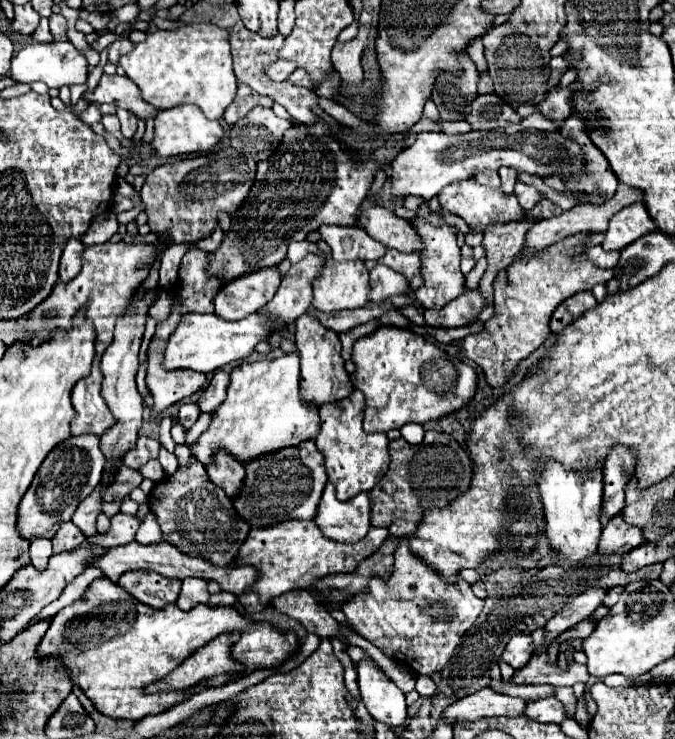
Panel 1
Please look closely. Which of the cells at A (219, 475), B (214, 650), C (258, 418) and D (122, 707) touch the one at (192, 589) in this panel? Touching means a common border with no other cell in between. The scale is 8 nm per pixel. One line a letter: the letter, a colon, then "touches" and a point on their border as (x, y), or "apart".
A: apart
B: apart
C: apart
D: touches (189, 608)

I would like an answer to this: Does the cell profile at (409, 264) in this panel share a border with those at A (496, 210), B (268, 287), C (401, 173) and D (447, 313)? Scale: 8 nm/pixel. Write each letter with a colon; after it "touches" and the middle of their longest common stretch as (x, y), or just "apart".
A: apart
B: apart
C: apart
D: apart

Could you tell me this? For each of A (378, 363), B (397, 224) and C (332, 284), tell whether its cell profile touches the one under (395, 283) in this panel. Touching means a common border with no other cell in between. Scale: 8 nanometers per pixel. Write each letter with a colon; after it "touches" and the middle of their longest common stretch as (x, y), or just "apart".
A: apart
B: apart
C: touches (369, 287)

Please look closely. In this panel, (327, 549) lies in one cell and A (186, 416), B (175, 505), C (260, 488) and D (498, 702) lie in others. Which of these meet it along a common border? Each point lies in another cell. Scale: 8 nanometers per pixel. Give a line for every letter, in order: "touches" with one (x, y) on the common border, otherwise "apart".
A: apart
B: touches (240, 546)
C: touches (282, 522)
D: apart

